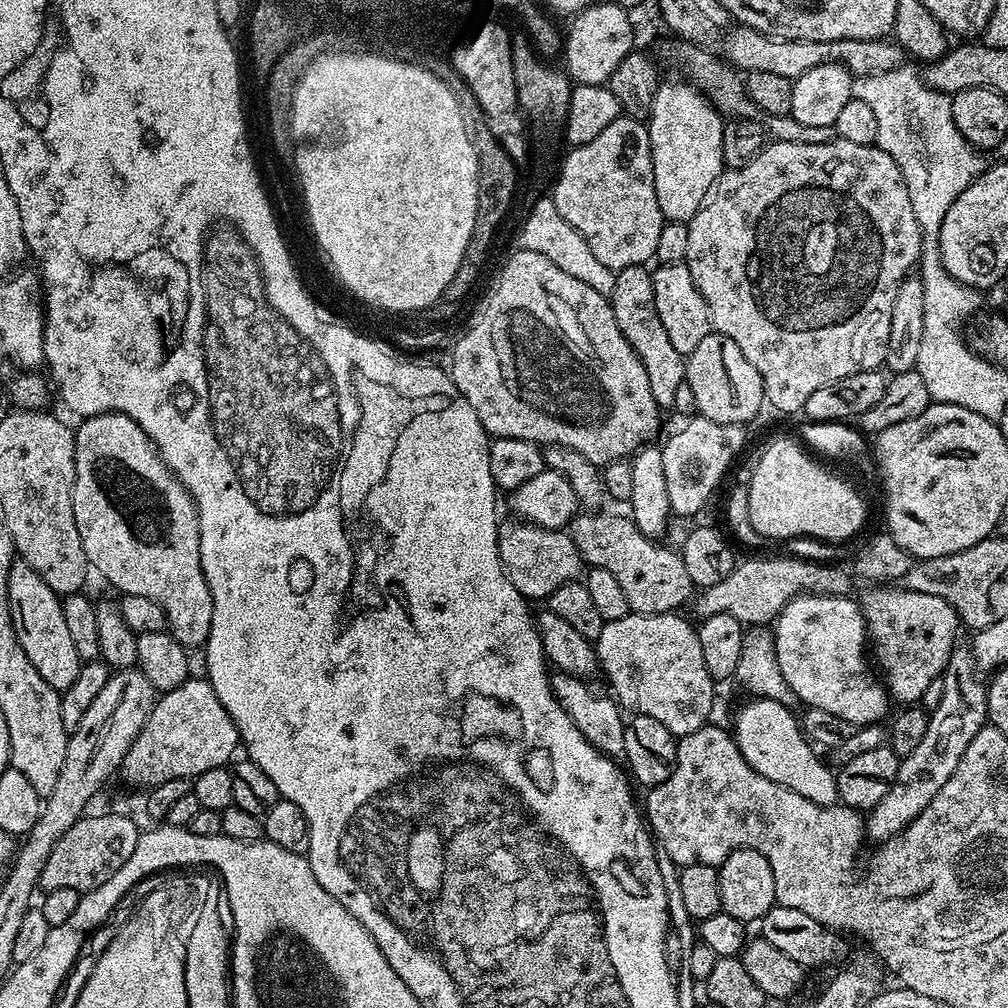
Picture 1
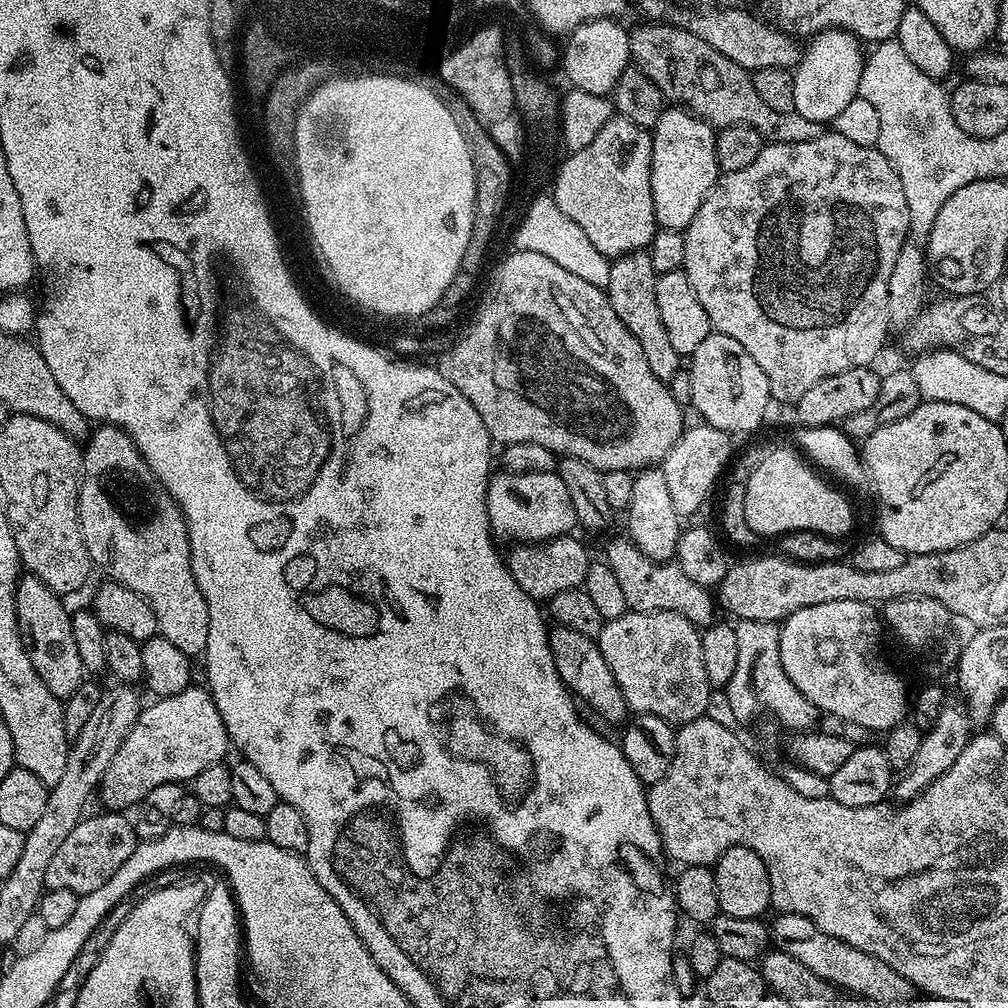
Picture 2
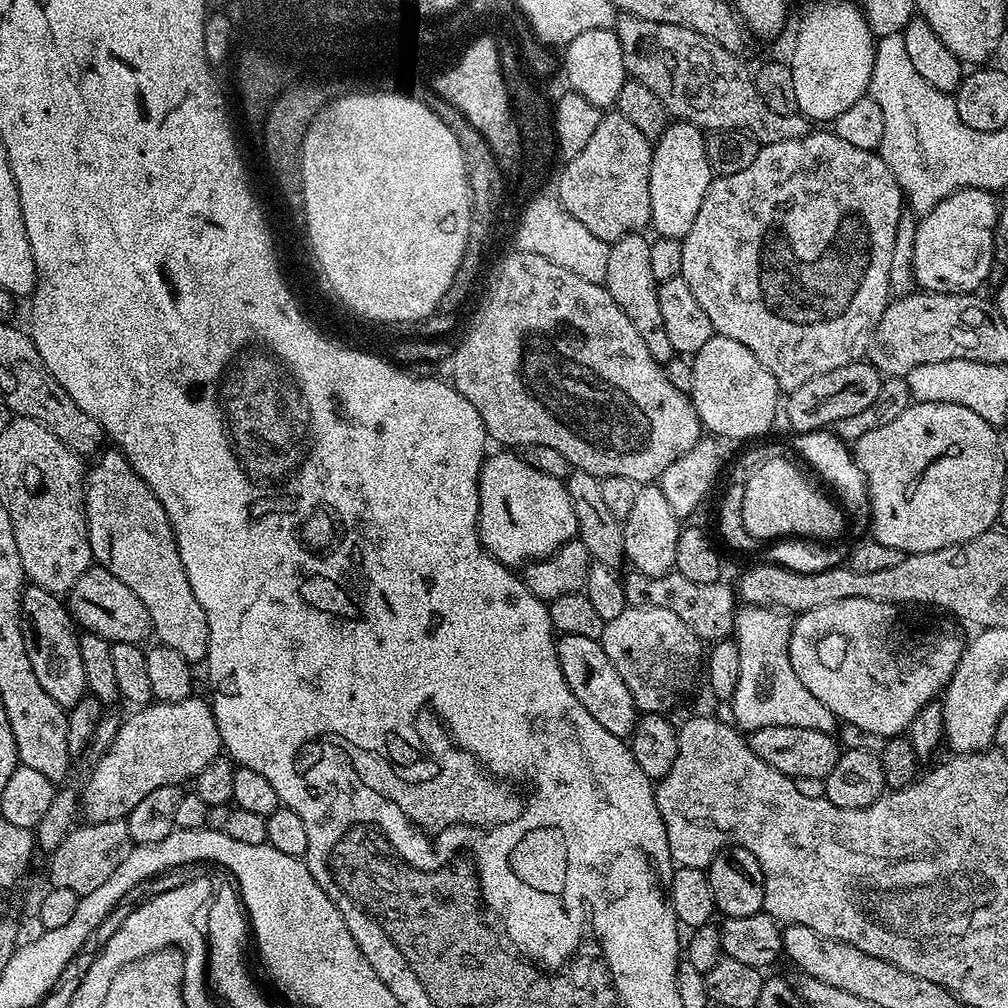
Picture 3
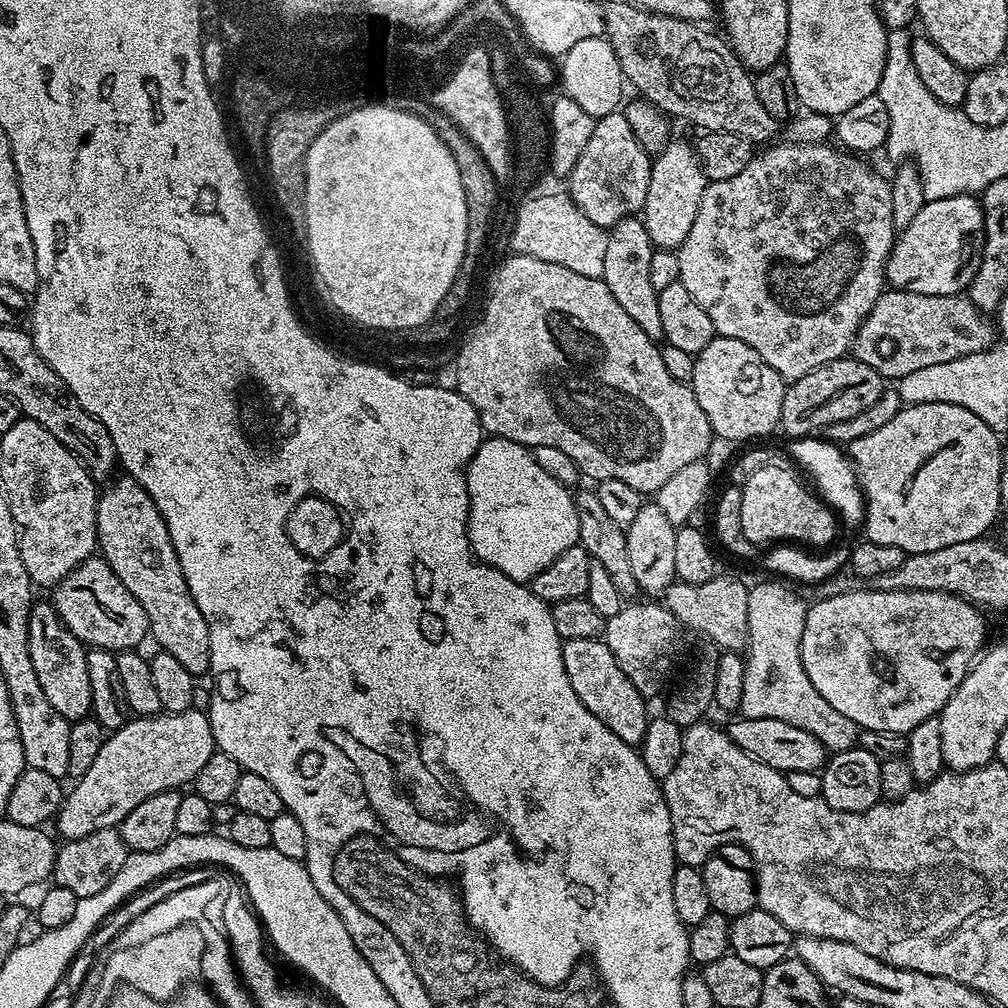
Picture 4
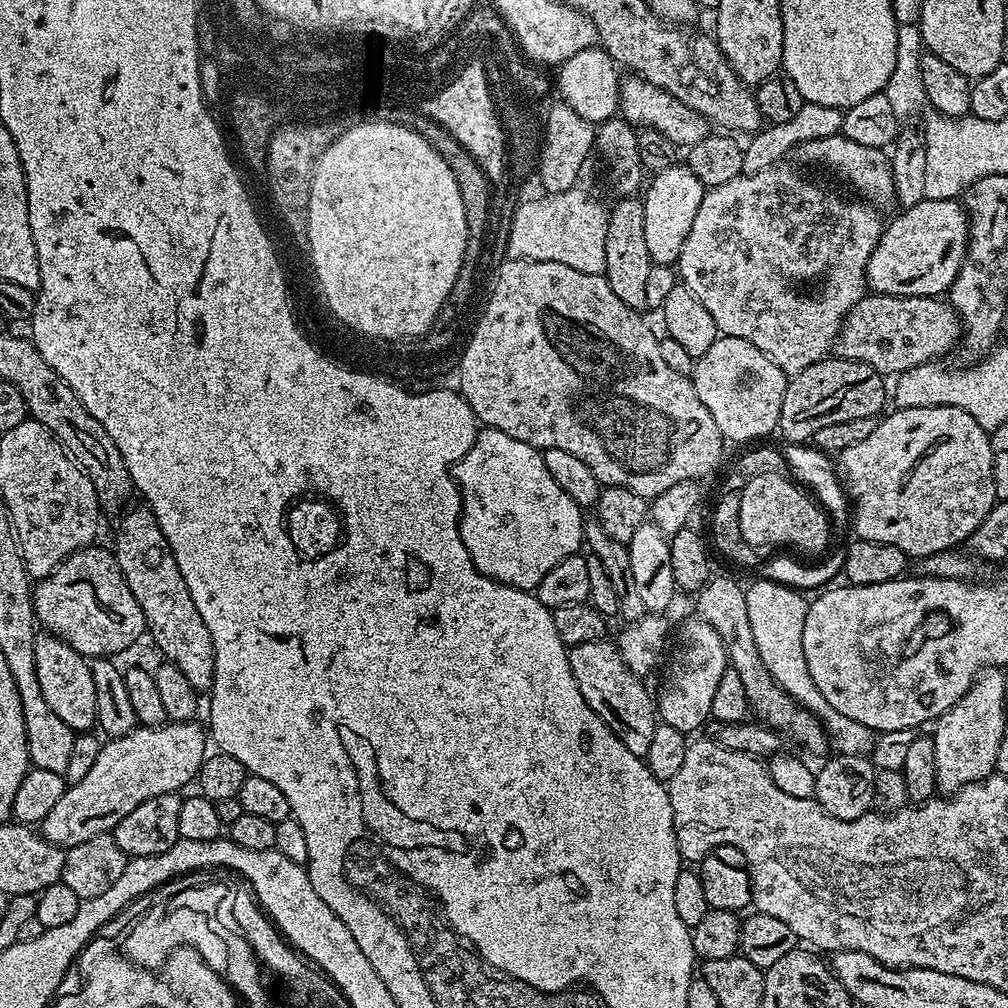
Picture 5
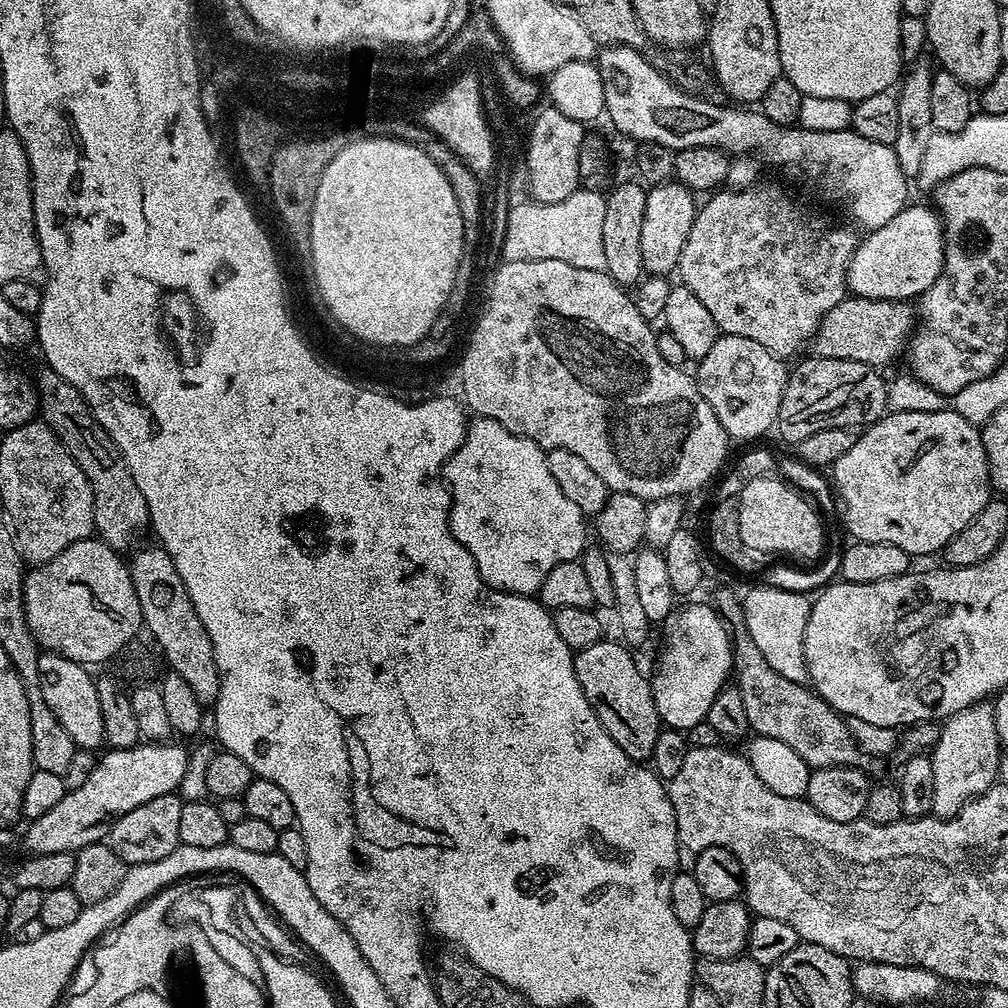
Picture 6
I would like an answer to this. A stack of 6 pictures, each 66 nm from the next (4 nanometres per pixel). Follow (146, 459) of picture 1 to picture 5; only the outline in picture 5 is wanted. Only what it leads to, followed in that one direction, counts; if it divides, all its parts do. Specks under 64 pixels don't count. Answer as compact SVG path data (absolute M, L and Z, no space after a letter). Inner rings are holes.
M129 507L119 517L121 520L116 528L114 545L116 561L126 578L126 586L130 586L130 594L134 594L134 598L138 598L138 606L142 606L147 635L152 635L157 650L164 655L161 657L167 663L178 666L198 694L207 693L214 682L216 657L210 630L206 630L206 622L202 622L202 614L198 614L198 606L194 606L194 598L190 598L190 590L186 590L178 562L174 562L174 554L152 509L139 507Z

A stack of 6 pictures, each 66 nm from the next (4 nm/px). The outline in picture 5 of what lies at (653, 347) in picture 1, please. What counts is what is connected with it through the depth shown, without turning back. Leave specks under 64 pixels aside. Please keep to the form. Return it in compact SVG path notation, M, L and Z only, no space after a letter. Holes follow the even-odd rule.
M620 198L613 208L607 209L606 270L604 277L610 282L610 290L626 302L626 306L640 310L646 302L646 278L652 269L650 250L646 250L646 214L640 198Z

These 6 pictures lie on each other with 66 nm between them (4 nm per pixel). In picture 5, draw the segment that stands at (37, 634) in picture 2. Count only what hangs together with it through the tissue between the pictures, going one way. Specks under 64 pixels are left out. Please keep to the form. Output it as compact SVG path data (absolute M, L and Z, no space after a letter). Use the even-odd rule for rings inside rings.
M40 634L34 646L34 666L38 666L38 686L42 686L42 698L50 710L70 726L74 733L91 732L96 728L98 694L94 694L94 678L91 663L74 646L51 634Z

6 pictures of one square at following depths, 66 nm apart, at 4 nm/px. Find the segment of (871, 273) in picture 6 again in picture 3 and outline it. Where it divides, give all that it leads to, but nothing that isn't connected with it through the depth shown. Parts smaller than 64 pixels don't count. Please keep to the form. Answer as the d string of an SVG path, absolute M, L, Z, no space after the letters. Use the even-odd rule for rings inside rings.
M963 188L923 213L914 234L912 269L917 285L925 292L975 293L996 260L997 211L997 197L989 189Z

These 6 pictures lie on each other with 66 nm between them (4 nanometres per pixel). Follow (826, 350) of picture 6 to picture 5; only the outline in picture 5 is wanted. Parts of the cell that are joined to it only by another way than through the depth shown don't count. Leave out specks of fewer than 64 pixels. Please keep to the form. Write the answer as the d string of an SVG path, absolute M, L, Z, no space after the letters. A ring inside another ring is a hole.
M865 294L860 301L846 314L843 326L840 327L840 333L836 336L836 343L834 345L834 352L839 359L842 360L857 360L858 362L866 362L866 366L874 366L874 370L878 370L881 374L903 374L914 370L923 364L931 364L939 361L940 356L944 356L951 350L955 344L959 345L962 340L962 325L960 316L952 309L951 303L945 302L943 299L935 296L891 296L890 294Z

